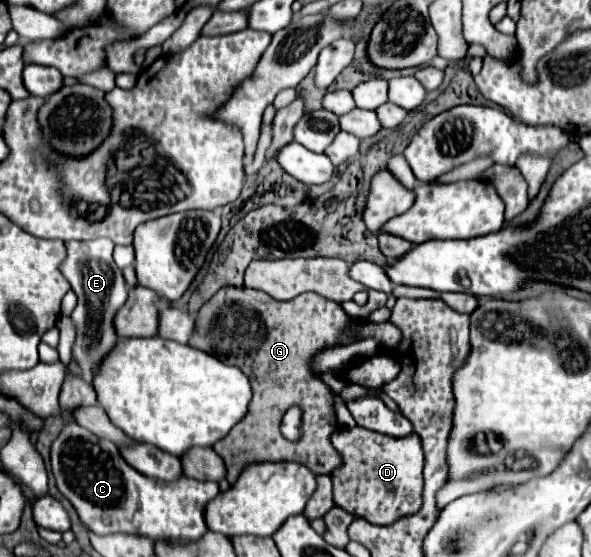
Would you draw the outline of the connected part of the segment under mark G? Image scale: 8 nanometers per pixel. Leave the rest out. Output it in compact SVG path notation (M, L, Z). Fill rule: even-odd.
M224 287L220 289L196 315L196 329L190 339L190 345L206 351L214 357L218 357L226 365L234 365L242 369L252 383L252 403L248 409L248 415L224 437L214 445L214 451L224 459L226 463L226 479L230 485L234 485L244 471L246 465L252 463L262 463L262 461L296 461L312 469L314 473L330 475L336 467L342 465L340 453L330 443L330 437L334 433L334 425L340 425L336 419L336 409L334 409L334 391L312 371L312 361L316 355L320 355L324 349L334 349L350 343L358 343L362 339L374 337L378 347L392 347L400 343L400 329L392 325L390 321L386 323L354 323L346 311L342 309L340 303L328 301L326 297L320 297L318 293L302 293L290 301L276 301L270 295L264 295L264 291L256 289L246 289L246 287ZM298 403L302 407L302 439L298 443L292 443L282 437L280 433L280 421L286 409Z

